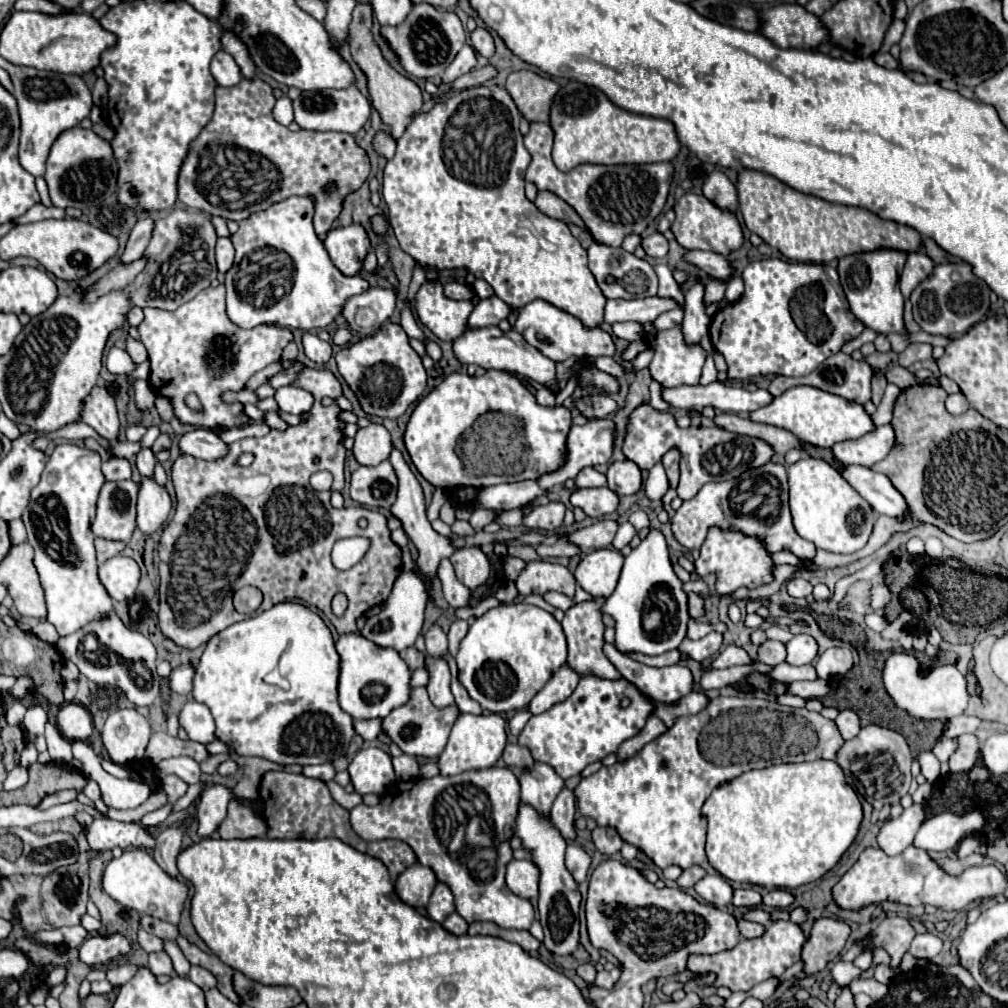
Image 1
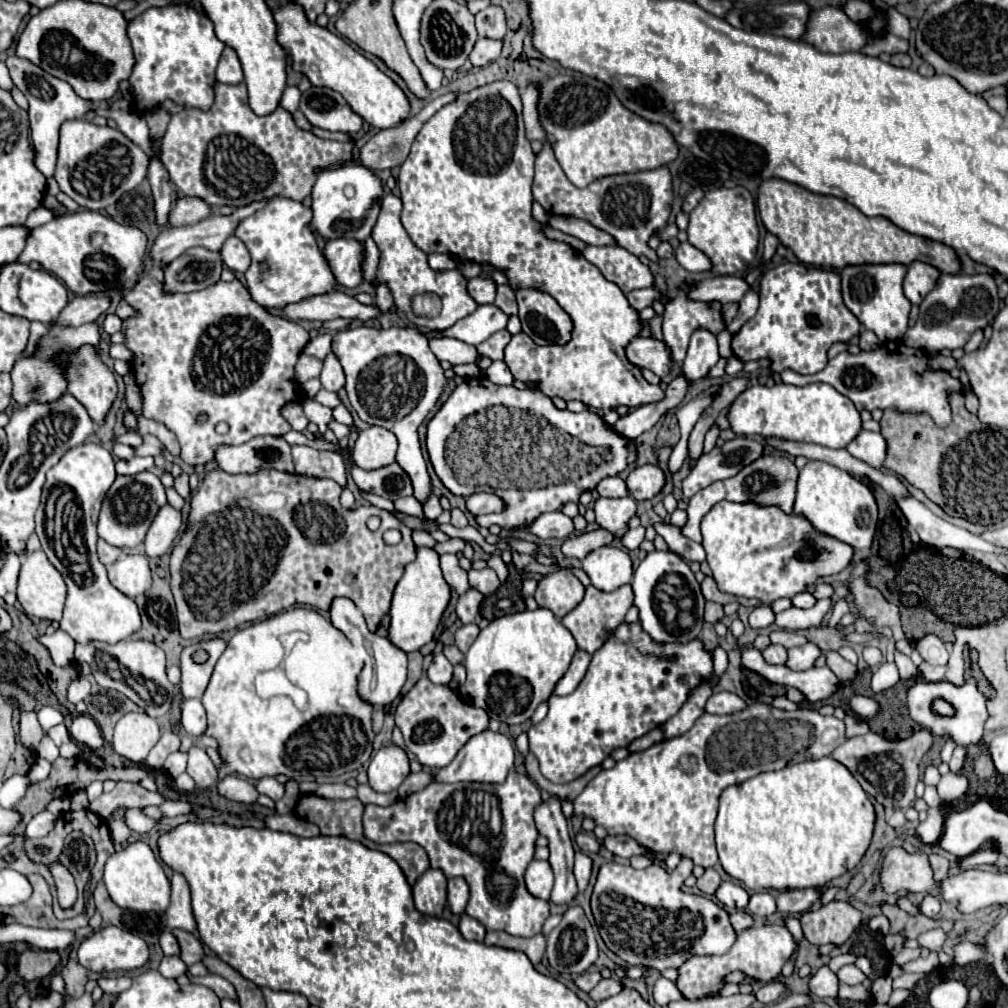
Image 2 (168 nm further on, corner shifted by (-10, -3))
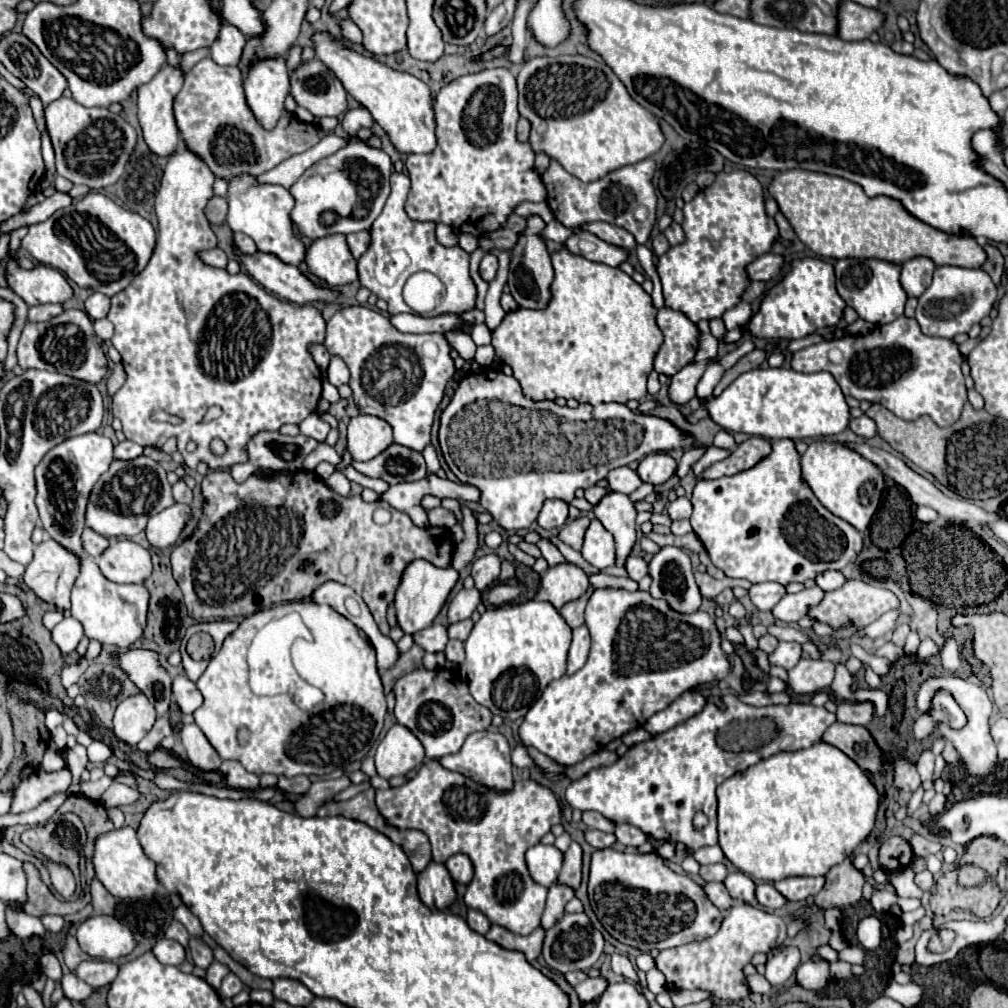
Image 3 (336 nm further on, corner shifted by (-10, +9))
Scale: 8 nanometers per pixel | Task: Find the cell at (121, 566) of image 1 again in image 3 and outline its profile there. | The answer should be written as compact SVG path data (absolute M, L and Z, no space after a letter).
M115 540L97 558L105 578L121 584L143 584L151 576L149 552L133 540Z

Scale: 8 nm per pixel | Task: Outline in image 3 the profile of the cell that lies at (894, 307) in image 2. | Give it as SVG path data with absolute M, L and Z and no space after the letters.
M845 258L835 262L835 276L837 276L837 292L839 296L851 306L859 318L871 324L887 324L893 322L903 314L907 294L899 282L901 266L883 262L883 260L855 260Z

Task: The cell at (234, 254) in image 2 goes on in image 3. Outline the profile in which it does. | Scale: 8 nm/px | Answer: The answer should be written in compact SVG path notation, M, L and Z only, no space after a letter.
M235 232L235 234L233 234L233 240L235 240L235 244L237 244L245 254L253 254L253 252L257 250L255 244L253 244L253 240L251 240L249 236L245 236L245 234Z

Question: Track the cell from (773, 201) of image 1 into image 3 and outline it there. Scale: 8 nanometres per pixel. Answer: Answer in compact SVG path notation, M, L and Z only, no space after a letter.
M801 168L785 170L773 178L769 194L777 200L779 210L787 216L801 242L823 258L877 258L903 264L915 256L925 256L937 266L951 264L961 268L981 268L987 260L983 246L973 236L941 232L909 214L899 200L889 196L869 198L859 184L839 176Z

